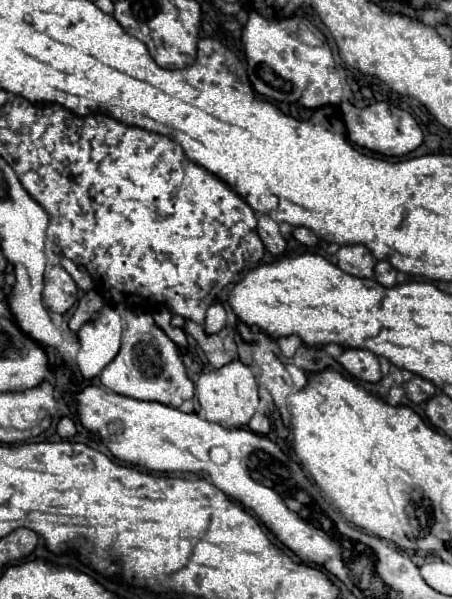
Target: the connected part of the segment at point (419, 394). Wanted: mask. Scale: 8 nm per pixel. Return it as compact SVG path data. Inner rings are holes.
M414 376L408 384L406 384L406 396L414 402L414 404L422 404L426 400L430 400L434 396L434 384L420 378L420 376Z

